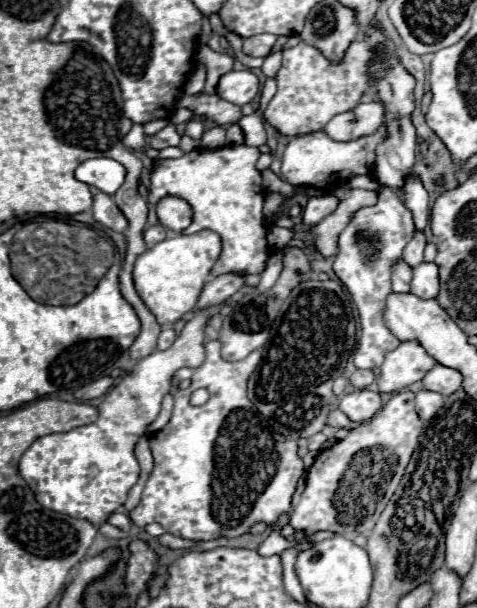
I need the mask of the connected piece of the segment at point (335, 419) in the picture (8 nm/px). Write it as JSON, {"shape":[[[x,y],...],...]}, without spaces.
{"shape":[[[335,409],[335,411],[331,411],[329,413],[329,419],[327,419],[327,423],[331,425],[331,427],[335,427],[335,429],[341,429],[341,427],[353,427],[353,423],[349,421],[349,417],[345,417],[345,413],[341,413],[339,409]]]}

